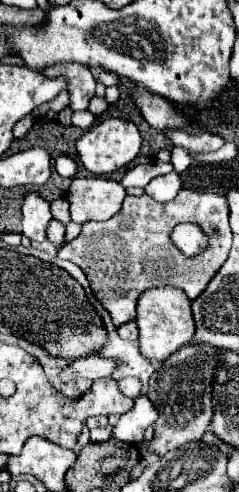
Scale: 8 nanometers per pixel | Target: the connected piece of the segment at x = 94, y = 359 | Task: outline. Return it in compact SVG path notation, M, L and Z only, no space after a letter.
M91 354L87 358L79 358L71 364L71 368L67 372L61 374L63 382L67 380L75 380L75 378L89 378L89 380L101 380L101 378L109 378L117 368L119 368L119 360L111 360L111 358L101 358L99 354Z

